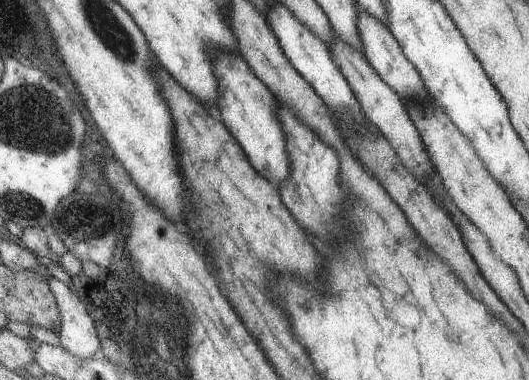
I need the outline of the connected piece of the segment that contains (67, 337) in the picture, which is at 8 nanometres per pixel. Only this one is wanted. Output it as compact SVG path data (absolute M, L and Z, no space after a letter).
M50 275L46 277L46 282L60 313L60 346L74 358L90 358L100 347L93 326L94 315L87 311L75 291L70 291L63 282Z

